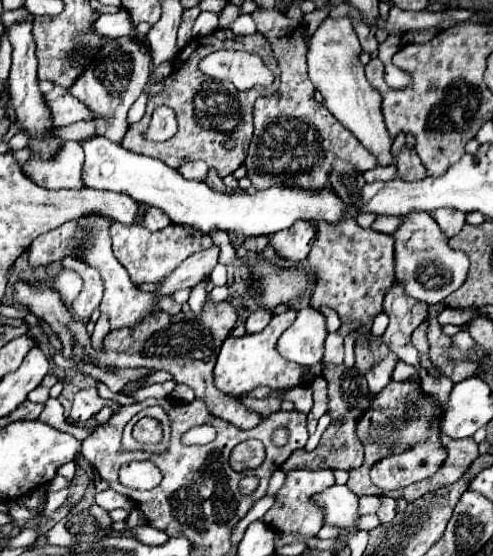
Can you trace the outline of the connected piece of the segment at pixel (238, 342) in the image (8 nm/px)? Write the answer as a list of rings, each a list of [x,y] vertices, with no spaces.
[[[287,309],[281,315],[273,315],[271,323],[255,333],[255,335],[243,335],[243,337],[233,337],[229,335],[219,351],[217,365],[215,365],[215,387],[229,395],[229,397],[243,397],[251,393],[257,387],[269,387],[269,389],[283,389],[283,387],[297,387],[301,385],[301,377],[307,373],[307,367],[301,367],[297,363],[291,363],[283,357],[279,357],[275,345],[281,333],[295,321],[297,311]]]

